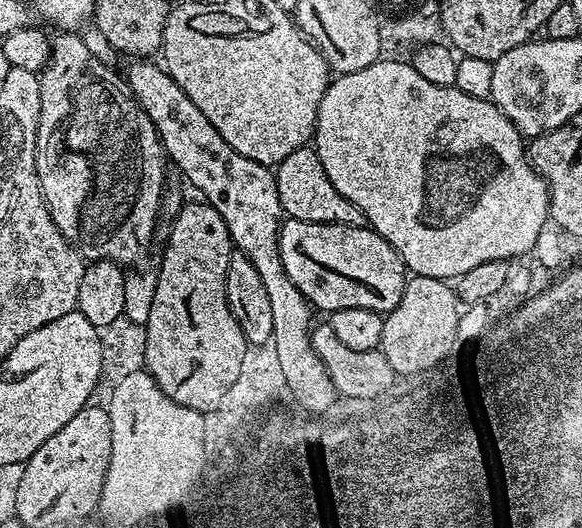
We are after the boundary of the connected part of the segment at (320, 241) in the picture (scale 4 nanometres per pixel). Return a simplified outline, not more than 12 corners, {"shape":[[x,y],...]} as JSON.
{"shape":[[286,218],[284,272],[315,311],[400,304],[404,260],[369,225]]}

